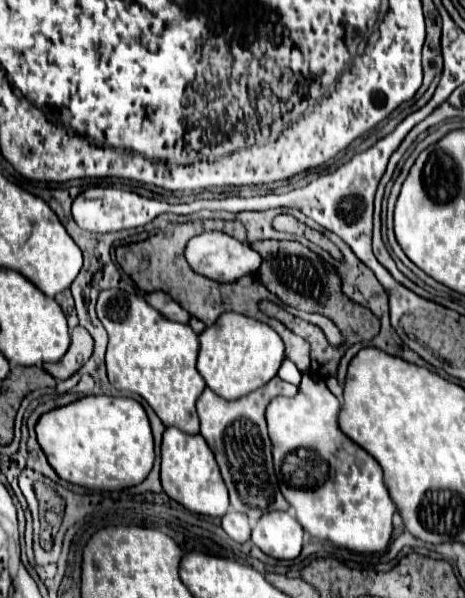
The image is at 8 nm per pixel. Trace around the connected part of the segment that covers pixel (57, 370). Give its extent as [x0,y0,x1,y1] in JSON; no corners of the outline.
[43,325,93,379]

